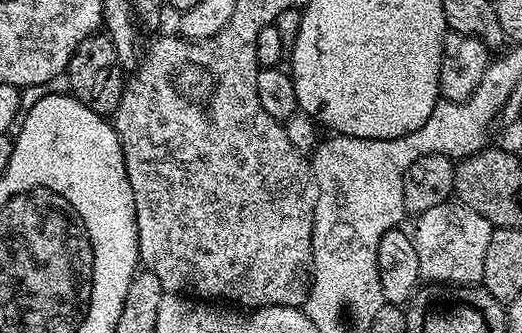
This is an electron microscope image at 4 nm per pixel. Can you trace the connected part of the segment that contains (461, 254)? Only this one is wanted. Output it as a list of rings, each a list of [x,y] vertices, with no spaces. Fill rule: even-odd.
[[[451,201],[444,205],[436,205],[436,209],[428,209],[417,216],[412,238],[419,262],[421,278],[430,285],[478,285],[484,273],[484,256],[488,253],[488,241],[492,241],[494,228],[480,213],[468,209],[462,203]]]

